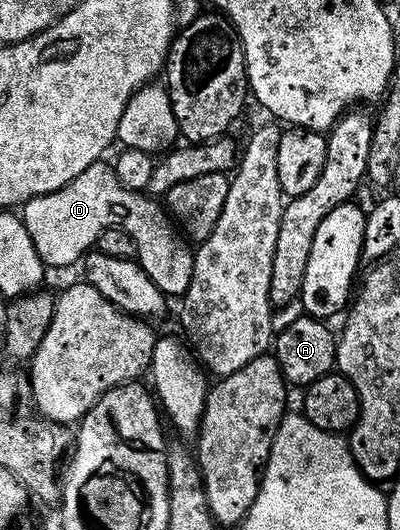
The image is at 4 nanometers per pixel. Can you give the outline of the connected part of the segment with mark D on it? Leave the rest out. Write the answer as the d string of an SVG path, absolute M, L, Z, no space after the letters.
M98 161L87 165L87 169L83 169L83 173L79 173L79 177L75 177L67 185L26 201L19 214L27 233L31 233L31 241L35 241L35 253L39 253L46 268L71 266L77 258L78 262L96 244L98 237L108 227L121 227L133 239L136 262L140 263L153 284L165 296L184 296L187 285L191 285L194 248L187 242L186 236L178 230L168 210L156 198L123 186L108 162Z

